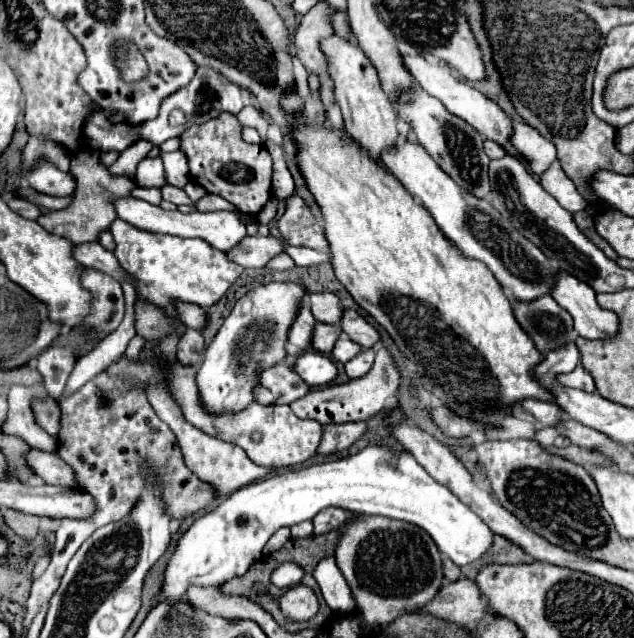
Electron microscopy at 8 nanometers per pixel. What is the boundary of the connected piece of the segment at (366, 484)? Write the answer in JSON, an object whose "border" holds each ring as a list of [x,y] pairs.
{"border":[[[374,444],[342,460],[314,464],[296,472],[278,472],[260,482],[252,482],[236,490],[234,494],[230,494],[214,510],[194,520],[194,524],[176,542],[176,550],[164,568],[162,586],[160,586],[160,592],[156,594],[156,602],[152,604],[152,608],[156,608],[162,602],[168,602],[168,606],[172,606],[172,602],[186,600],[186,590],[190,586],[218,586],[236,576],[244,576],[244,572],[256,560],[262,558],[264,544],[278,528],[312,520],[318,512],[332,506],[344,508],[356,514],[366,514],[366,516],[374,514],[374,516],[386,516],[392,520],[404,520],[408,524],[416,524],[418,528],[424,528],[432,536],[440,552],[446,554],[458,566],[466,566],[478,560],[492,544],[492,530],[466,504],[462,504],[448,488],[444,488],[442,484],[436,484],[436,480],[432,480],[432,476],[428,476],[428,472],[424,472],[424,468],[416,464],[416,458],[410,456],[410,452],[404,450],[398,454],[384,444]]]}

